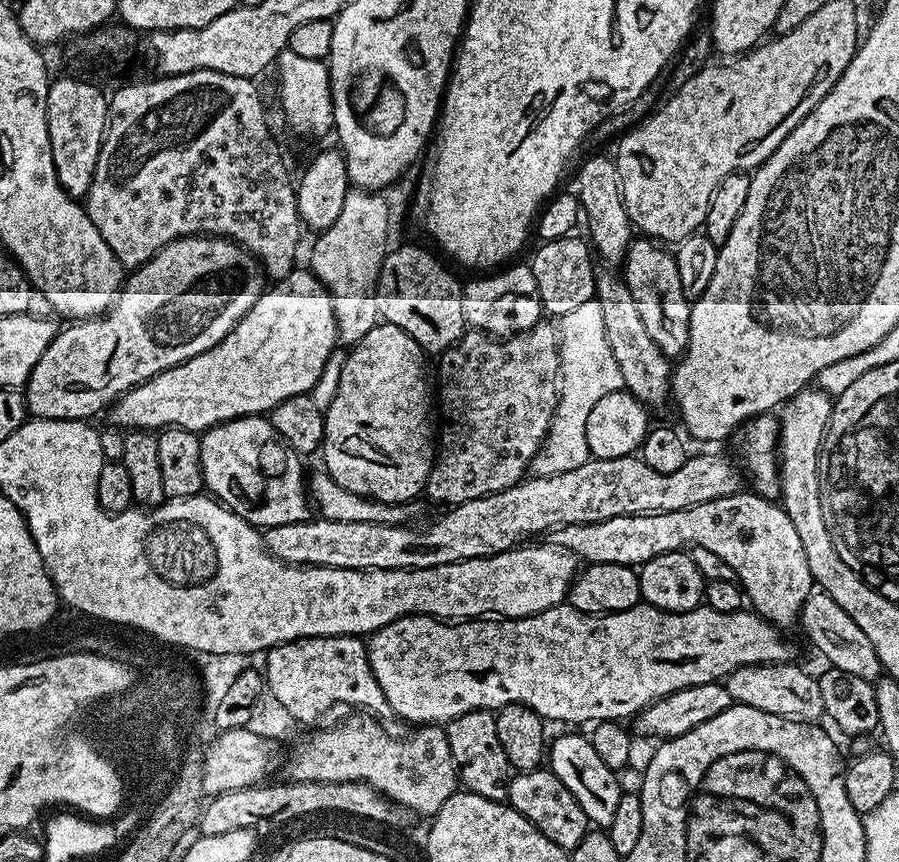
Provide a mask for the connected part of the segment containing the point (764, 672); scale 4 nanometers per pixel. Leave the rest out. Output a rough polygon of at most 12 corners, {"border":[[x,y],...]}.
{"border":[[796,662],[742,666],[735,703],[804,724],[824,716],[819,679]]}

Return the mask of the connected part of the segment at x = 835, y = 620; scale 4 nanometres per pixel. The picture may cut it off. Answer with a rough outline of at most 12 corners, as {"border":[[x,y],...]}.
{"border":[[823,590],[800,612],[831,667],[875,683],[883,668],[858,624]]}

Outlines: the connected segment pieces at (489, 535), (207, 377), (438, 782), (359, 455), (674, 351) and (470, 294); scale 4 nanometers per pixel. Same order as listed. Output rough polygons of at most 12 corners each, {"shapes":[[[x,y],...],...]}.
{"shapes":[[[724,456],[670,474],[590,458],[425,528],[309,518],[263,533],[283,564],[433,568],[539,532],[741,491]],[[307,267],[111,405],[121,430],[271,413],[338,348]],[[440,726],[312,732],[289,781],[369,784],[431,818],[458,790]],[[398,326],[350,348],[323,471],[406,504],[436,458],[428,360]],[[633,239],[622,275],[654,346],[680,358],[692,305],[676,257]],[[527,263],[463,285],[469,329],[503,338],[541,323]]]}

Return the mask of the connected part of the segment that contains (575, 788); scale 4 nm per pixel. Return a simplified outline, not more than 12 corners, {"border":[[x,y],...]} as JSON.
{"border":[[568,730],[546,752],[589,825],[607,830],[621,777]]}

